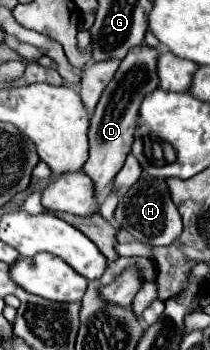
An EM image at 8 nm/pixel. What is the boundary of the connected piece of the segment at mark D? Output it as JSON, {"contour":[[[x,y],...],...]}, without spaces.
{"contour":[[[145,44],[129,50],[129,54],[123,58],[119,70],[115,72],[113,82],[103,90],[101,100],[97,102],[97,108],[91,116],[89,124],[89,158],[83,164],[83,172],[93,180],[97,188],[97,196],[103,194],[117,172],[123,168],[127,154],[131,152],[133,144],[133,132],[137,126],[137,110],[145,94],[153,92],[157,88],[157,56],[159,52],[155,48],[149,48]]]}

